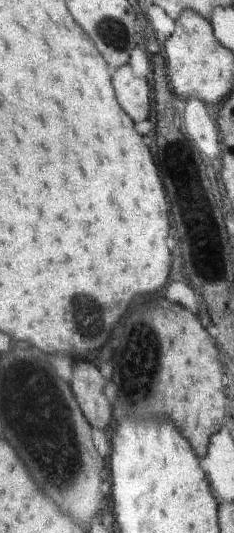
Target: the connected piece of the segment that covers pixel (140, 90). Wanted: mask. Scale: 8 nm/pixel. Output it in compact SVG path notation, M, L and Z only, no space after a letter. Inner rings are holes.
M129 64L120 66L114 70L112 86L116 90L116 98L126 114L134 122L142 122L148 118L150 112L150 88L144 78L138 78L133 74Z

